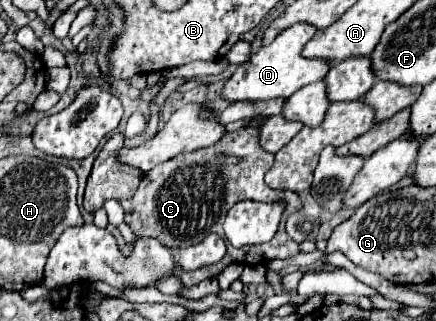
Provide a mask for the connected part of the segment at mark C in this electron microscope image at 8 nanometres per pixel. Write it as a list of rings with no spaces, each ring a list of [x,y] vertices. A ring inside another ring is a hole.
[[[268,117],[252,127],[232,131],[210,147],[176,155],[174,159],[160,163],[148,171],[142,177],[136,195],[130,201],[120,201],[126,211],[126,223],[134,229],[134,233],[138,237],[154,237],[168,247],[186,247],[198,243],[206,233],[220,233],[220,213],[226,213],[234,203],[242,199],[286,199],[288,207],[284,215],[288,217],[292,213],[298,213],[302,209],[302,199],[298,193],[270,189],[264,183],[264,175],[274,163],[274,155],[262,151],[262,145],[258,145],[258,129],[262,123],[266,123],[266,119]],[[218,153],[238,155],[242,161],[238,165],[222,167],[216,163]]]

